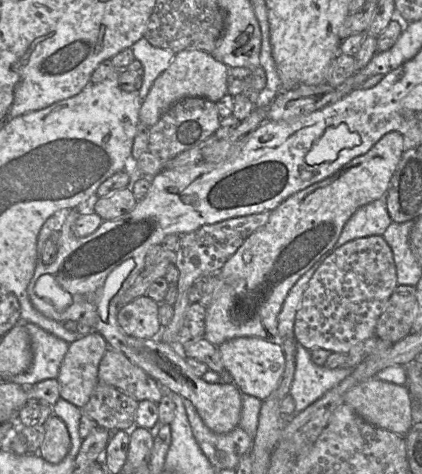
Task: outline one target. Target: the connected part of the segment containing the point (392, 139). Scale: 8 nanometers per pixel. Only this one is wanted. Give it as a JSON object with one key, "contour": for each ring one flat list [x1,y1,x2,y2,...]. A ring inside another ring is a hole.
{"contour":[[388,132,367,153,353,158,332,176,291,195,272,210,268,222,252,233,216,274,216,287,206,308,204,338,217,347,237,337,277,340,278,316,291,288,337,242,344,225,360,207,384,198,404,151,403,135]]}

